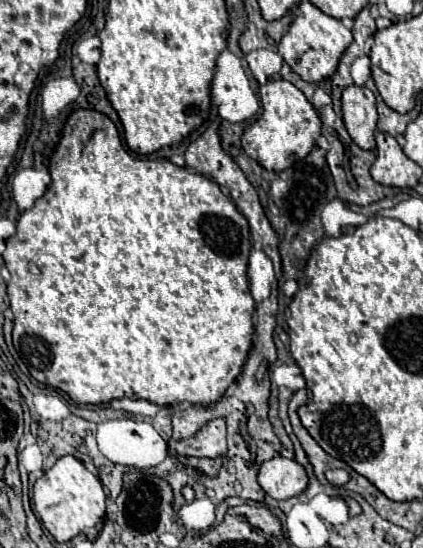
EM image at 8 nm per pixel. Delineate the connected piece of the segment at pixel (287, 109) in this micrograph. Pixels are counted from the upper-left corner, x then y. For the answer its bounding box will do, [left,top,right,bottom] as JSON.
[241,80,321,172]

